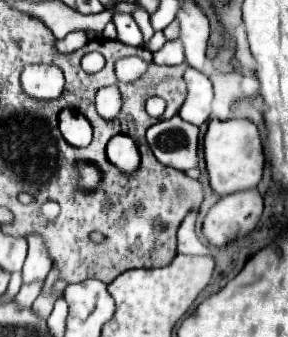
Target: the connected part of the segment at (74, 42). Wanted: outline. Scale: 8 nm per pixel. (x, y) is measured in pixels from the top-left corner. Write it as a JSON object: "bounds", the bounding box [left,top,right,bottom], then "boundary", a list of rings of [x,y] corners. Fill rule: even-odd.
{"bounds":[56,31,88,53],"boundary":[[[72,31],[62,41],[56,41],[56,49],[60,53],[72,53],[72,51],[78,51],[80,47],[84,47],[86,43],[88,43],[86,31]]]}

